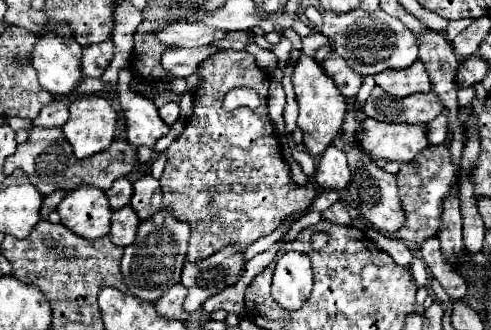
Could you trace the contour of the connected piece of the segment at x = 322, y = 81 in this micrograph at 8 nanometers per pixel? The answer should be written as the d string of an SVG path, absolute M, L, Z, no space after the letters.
M301 54L301 58L299 58L299 62L293 70L291 82L293 82L295 98L299 104L297 126L303 130L303 144L311 156L321 156L323 150L329 146L329 142L341 130L345 112L347 112L347 98L339 94L333 80L323 72L319 62L315 62L311 56L305 56L305 54Z

